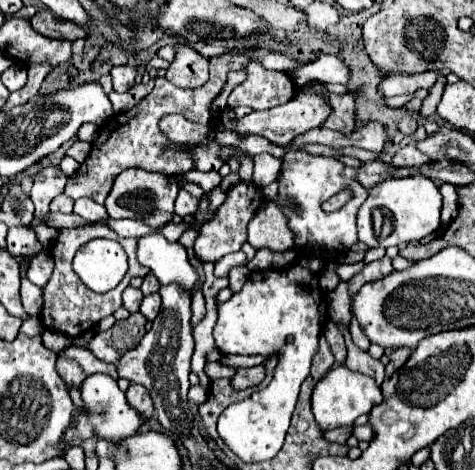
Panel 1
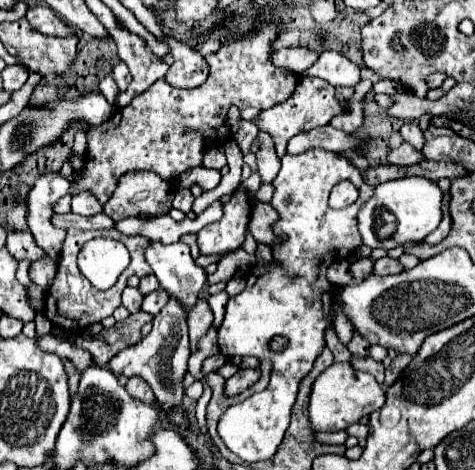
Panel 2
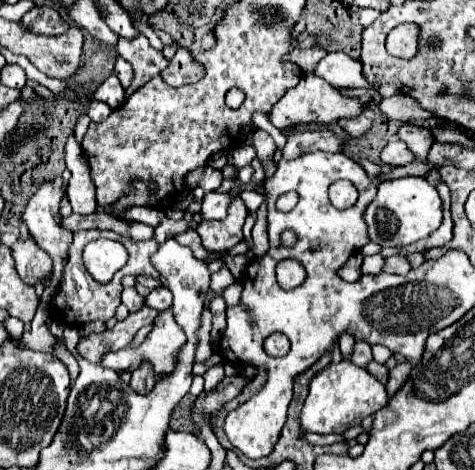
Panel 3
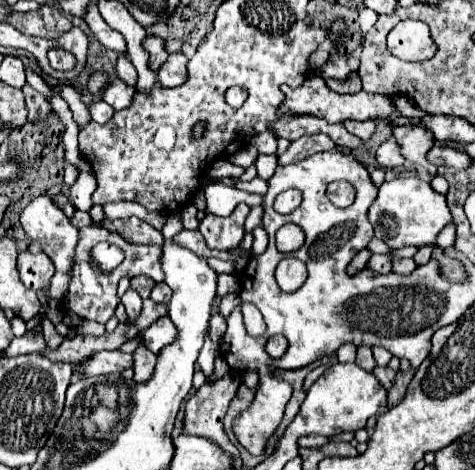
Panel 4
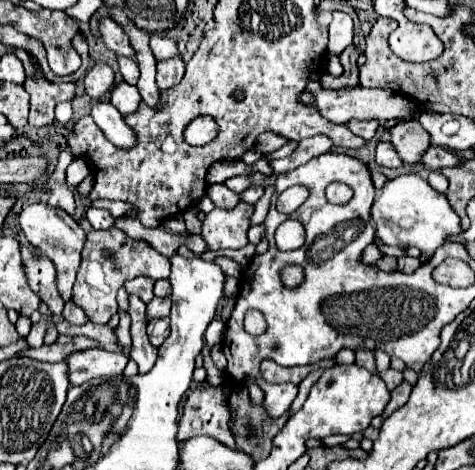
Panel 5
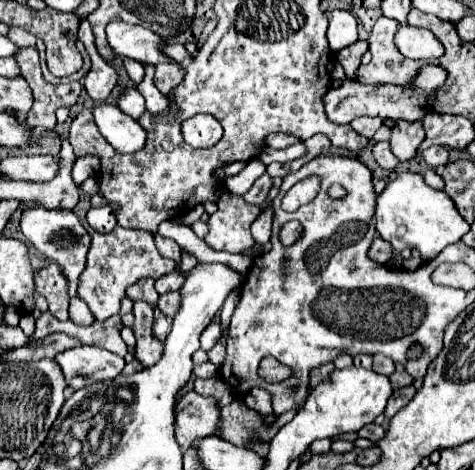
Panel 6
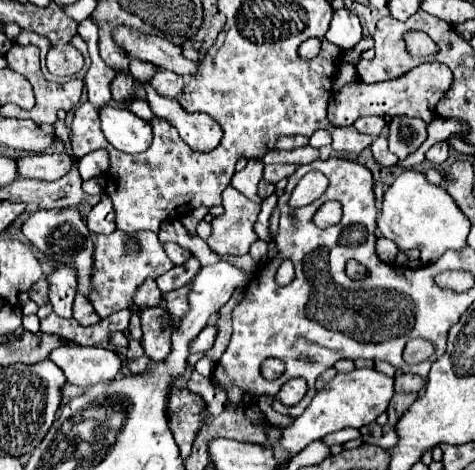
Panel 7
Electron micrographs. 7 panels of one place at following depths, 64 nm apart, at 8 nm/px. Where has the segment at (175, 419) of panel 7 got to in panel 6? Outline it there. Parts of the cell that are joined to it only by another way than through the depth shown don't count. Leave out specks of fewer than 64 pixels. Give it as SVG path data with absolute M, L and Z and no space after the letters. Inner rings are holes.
M192 390L176 404L176 442L182 450L188 450L204 436L220 436L218 400Z

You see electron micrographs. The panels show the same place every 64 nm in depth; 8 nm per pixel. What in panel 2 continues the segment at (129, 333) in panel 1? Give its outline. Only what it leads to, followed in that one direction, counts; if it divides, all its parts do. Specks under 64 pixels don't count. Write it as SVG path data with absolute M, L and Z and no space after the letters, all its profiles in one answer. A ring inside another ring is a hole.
M136 312L130 314L126 320L116 322L112 328L102 330L100 334L78 334L76 336L76 346L88 350L94 356L94 362L98 366L108 366L110 358L114 358L120 350L134 346L140 342L142 326L146 322L152 322L152 316L146 312Z

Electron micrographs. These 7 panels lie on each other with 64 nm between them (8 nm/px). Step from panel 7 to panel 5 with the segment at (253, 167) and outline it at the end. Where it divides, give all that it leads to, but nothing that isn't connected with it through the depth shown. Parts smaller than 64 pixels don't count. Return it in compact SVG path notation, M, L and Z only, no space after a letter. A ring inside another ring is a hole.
M246 174L246 176L234 176L234 178L226 180L224 184L226 184L230 190L234 190L236 194L242 194L242 192L248 188L248 184L250 184L250 174Z

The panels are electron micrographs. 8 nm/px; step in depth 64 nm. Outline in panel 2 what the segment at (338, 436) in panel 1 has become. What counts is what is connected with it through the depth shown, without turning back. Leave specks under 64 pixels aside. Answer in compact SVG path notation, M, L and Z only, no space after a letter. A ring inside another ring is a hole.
M340 430L340 432L324 432L324 434L318 434L316 438L322 444L344 444L348 434L346 434L346 430Z

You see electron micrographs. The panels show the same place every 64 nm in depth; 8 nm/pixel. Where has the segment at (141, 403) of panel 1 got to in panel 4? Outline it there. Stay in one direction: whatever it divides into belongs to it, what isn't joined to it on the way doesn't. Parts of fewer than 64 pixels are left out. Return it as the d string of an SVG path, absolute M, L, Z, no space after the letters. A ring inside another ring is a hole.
M144 344L134 352L134 382L144 384L152 378L156 366L156 356L144 348Z

